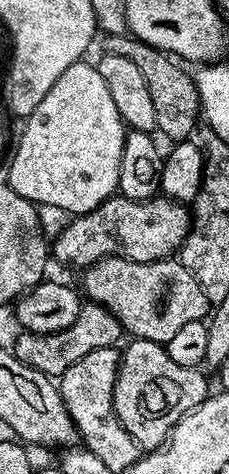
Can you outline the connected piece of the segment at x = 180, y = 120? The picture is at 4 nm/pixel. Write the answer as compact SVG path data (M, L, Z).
M104 33L99 40L100 51L104 54L116 54L121 58L129 58L140 68L141 74L148 83L149 95L152 97L153 110L156 111L156 131L179 143L192 137L195 122L199 120L199 95L197 94L194 77L185 72L168 53L157 51L155 47L141 42L128 33Z

